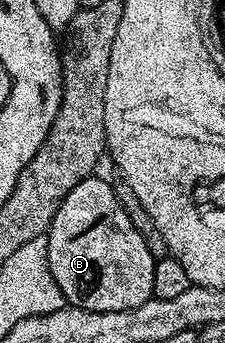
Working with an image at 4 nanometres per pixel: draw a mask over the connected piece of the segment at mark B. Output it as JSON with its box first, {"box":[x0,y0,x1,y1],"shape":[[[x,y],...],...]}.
{"box":[47,174,157,312],"shape":[[[94,174],[80,180],[71,194],[63,198],[59,210],[55,210],[55,218],[47,233],[47,258],[51,274],[55,282],[59,282],[59,290],[63,290],[66,305],[88,312],[135,310],[143,306],[143,302],[153,299],[157,261],[151,250],[147,250],[143,234],[139,234],[131,218],[127,218],[112,183],[108,179],[100,180],[99,177],[100,175]]]}

